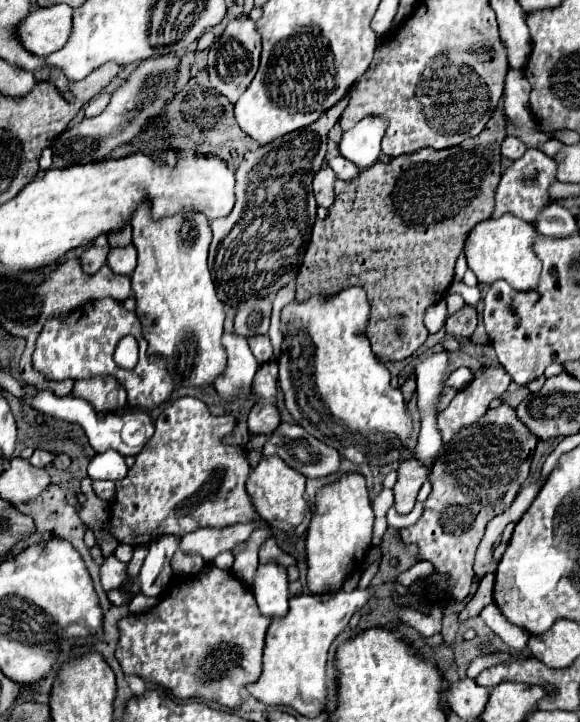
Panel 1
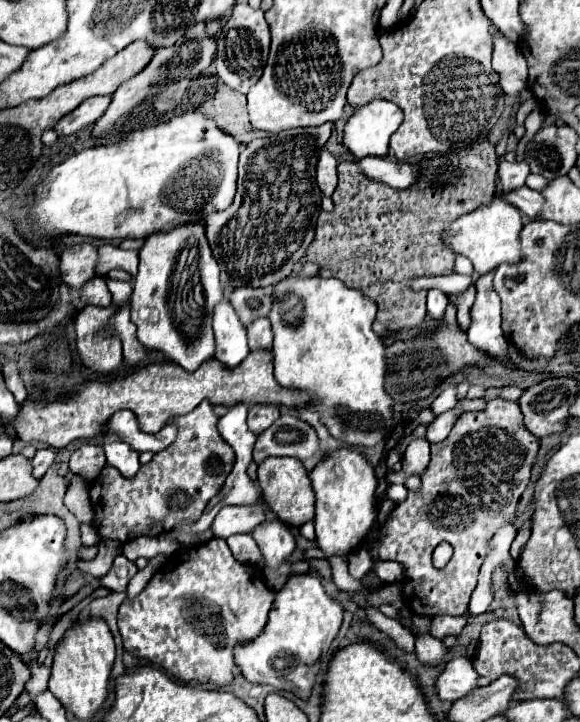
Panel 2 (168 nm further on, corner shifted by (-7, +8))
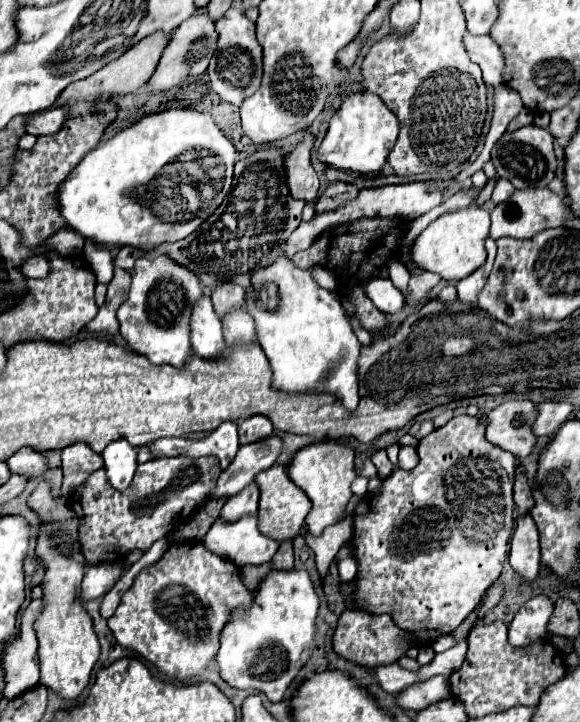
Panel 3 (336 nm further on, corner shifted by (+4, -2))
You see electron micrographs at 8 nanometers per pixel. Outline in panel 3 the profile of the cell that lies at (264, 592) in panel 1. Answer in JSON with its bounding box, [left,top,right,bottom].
[202,516,280,567]

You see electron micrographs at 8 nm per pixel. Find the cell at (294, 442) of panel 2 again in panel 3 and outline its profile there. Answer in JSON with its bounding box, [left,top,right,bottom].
[212,434,284,498]

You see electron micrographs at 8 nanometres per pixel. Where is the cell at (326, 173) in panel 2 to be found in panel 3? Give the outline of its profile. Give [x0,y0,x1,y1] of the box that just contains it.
[284,130,318,202]

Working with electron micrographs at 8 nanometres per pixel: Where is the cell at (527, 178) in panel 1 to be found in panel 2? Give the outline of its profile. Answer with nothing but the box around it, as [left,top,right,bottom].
[497,160,529,190]

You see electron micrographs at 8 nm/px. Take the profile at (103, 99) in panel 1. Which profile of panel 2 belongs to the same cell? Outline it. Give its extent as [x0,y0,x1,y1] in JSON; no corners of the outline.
[55,96,111,136]

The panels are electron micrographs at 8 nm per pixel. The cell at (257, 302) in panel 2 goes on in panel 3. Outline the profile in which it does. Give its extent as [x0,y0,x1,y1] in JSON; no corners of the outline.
[212,282,246,318]

